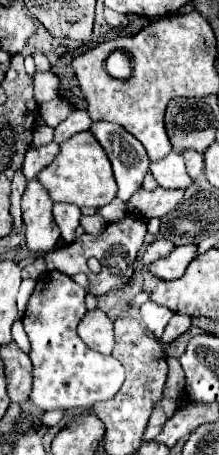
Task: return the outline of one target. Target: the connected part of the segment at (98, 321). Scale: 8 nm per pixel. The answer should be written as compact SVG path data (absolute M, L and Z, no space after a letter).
M102 310L88 312L78 324L78 334L86 342L86 346L100 354L110 354L114 348L112 320Z

